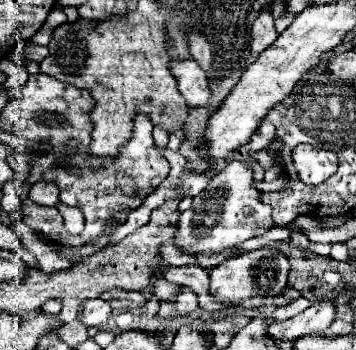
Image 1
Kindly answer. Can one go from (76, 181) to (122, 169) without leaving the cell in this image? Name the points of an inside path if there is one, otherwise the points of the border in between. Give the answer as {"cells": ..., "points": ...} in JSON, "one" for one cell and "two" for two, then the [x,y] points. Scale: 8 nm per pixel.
{"cells":"one","points":[[99,177]]}

